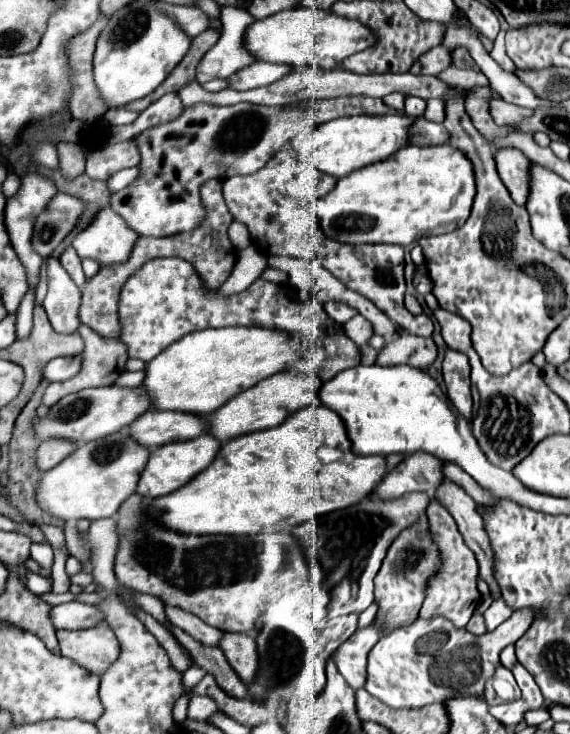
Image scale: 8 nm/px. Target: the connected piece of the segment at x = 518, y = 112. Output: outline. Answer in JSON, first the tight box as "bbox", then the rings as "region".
{"bbox":[489,98,533,126],"region":[[[489,98],[489,112],[497,126],[517,126],[521,120],[533,116],[533,110],[509,104],[503,98]]]}

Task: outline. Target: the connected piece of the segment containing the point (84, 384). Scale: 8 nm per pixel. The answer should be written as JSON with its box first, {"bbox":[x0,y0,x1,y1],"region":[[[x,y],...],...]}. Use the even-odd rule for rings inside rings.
{"bbox":[43,326,127,406],"region":[[[79,326],[77,330],[83,340],[85,340],[85,354],[83,354],[83,362],[81,362],[81,370],[77,376],[65,380],[65,382],[51,382],[43,394],[43,404],[45,406],[53,406],[59,398],[71,394],[71,392],[79,392],[83,388],[93,388],[93,386],[111,386],[119,374],[125,372],[125,362],[127,362],[127,348],[119,338],[103,338],[101,334],[97,334],[93,328],[89,326]],[[119,362],[121,362],[121,372],[119,372]]]}

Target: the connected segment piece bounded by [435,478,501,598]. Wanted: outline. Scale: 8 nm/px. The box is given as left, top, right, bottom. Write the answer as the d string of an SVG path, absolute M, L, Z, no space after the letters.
M443 478L443 482L435 490L435 498L455 518L467 546L475 550L475 556L479 558L479 566L481 566L479 578L485 578L489 582L491 594L493 598L497 598L501 592L499 592L499 586L495 586L495 578L491 574L491 546L487 542L487 532L483 530L483 520L479 518L479 514L475 514L473 498L449 478Z

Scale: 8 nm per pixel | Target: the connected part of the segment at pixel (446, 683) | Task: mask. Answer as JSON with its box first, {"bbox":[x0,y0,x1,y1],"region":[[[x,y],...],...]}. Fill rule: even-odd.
{"bbox":[365,610,531,708],"region":[[[517,610],[493,632],[475,636],[457,628],[445,616],[417,618],[413,624],[383,636],[369,654],[365,690],[389,708],[421,708],[457,696],[481,696],[485,682],[501,664],[499,654],[505,646],[515,644],[531,624],[531,610]]]}

